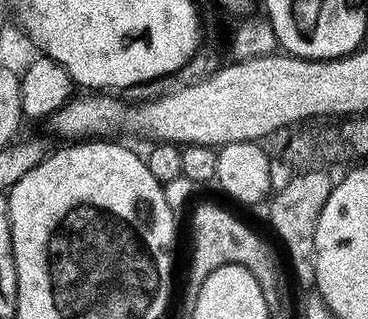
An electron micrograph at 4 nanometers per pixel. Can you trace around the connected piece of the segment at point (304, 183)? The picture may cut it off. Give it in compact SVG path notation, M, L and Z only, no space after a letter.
M304 170L301 176L292 176L284 185L277 187L267 201L268 224L276 231L278 239L288 251L292 272L305 290L311 289L316 282L316 255L314 254L314 230L318 230L318 214L326 206L326 198L332 193L333 177L324 172Z

